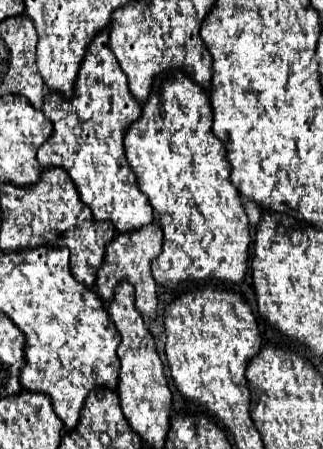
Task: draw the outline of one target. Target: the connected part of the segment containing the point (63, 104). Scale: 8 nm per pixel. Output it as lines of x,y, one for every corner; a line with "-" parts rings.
100,31
86,51
86,59
78,71
74,95
64,99
48,93
42,113
52,121
52,137
38,149
38,163
46,167
62,167
74,181
82,201
92,209
94,217
110,219
118,233
132,233
154,221
154,211
146,195
138,189
136,175
124,155
124,135
140,117
142,107
134,103
128,79
120,71
114,53
108,47
108,31

